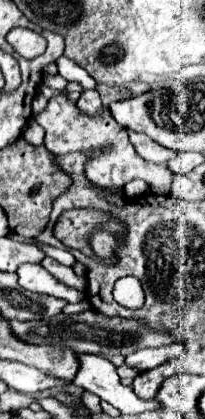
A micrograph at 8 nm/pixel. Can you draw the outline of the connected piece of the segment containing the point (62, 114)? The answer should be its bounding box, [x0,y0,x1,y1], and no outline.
[34,93,174,194]

